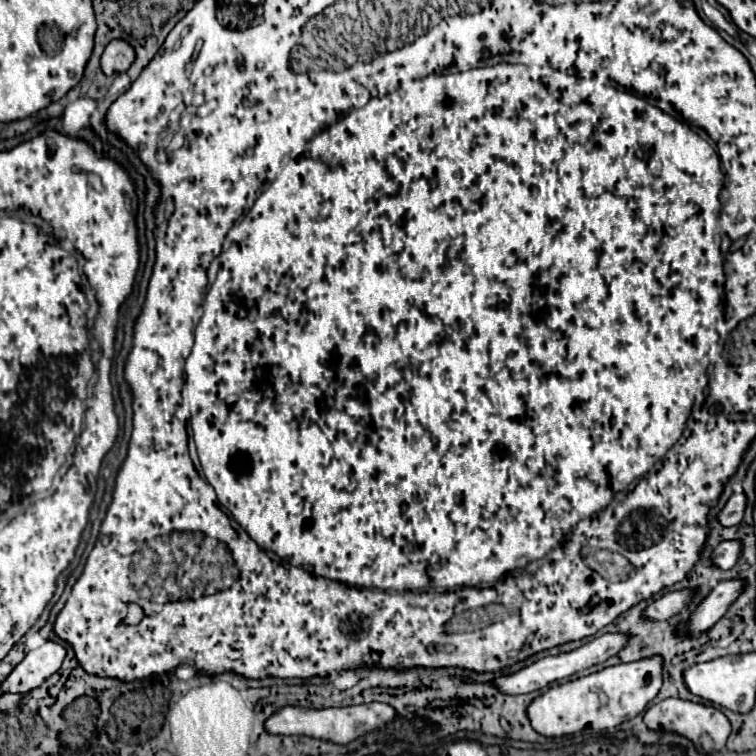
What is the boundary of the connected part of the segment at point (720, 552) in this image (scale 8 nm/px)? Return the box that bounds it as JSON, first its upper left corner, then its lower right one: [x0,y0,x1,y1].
[713,541,743,569]

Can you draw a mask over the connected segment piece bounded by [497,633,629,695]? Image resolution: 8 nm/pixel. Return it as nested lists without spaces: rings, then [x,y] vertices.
[[[605,633],[601,637],[595,637],[591,641],[587,641],[585,645],[581,645],[579,649],[571,651],[571,653],[563,653],[563,655],[557,655],[557,657],[545,657],[541,661],[535,661],[533,665],[529,667],[523,667],[521,671],[513,673],[513,675],[505,675],[505,677],[499,677],[497,679],[497,687],[501,689],[501,693],[507,693],[507,695],[517,695],[517,693],[531,693],[531,691],[537,691],[537,689],[543,689],[547,687],[549,683],[553,681],[561,681],[561,679],[567,679],[583,669],[589,669],[593,665],[599,665],[599,663],[605,663],[609,657],[617,655],[625,645],[629,643],[629,635],[627,633]]]

